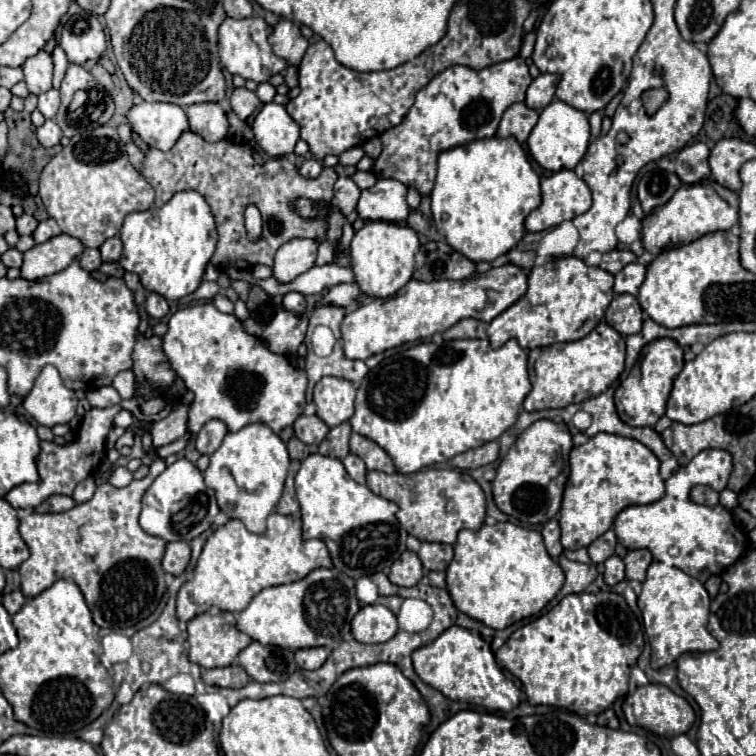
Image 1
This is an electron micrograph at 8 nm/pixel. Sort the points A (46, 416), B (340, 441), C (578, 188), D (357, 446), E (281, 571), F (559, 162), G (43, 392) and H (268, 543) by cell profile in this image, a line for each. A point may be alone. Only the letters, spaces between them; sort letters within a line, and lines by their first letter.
A G
B
C
D
E H
F

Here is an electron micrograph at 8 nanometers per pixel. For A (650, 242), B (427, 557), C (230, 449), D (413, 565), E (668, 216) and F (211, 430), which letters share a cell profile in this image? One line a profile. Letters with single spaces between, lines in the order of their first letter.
A E
B
C
D
F

